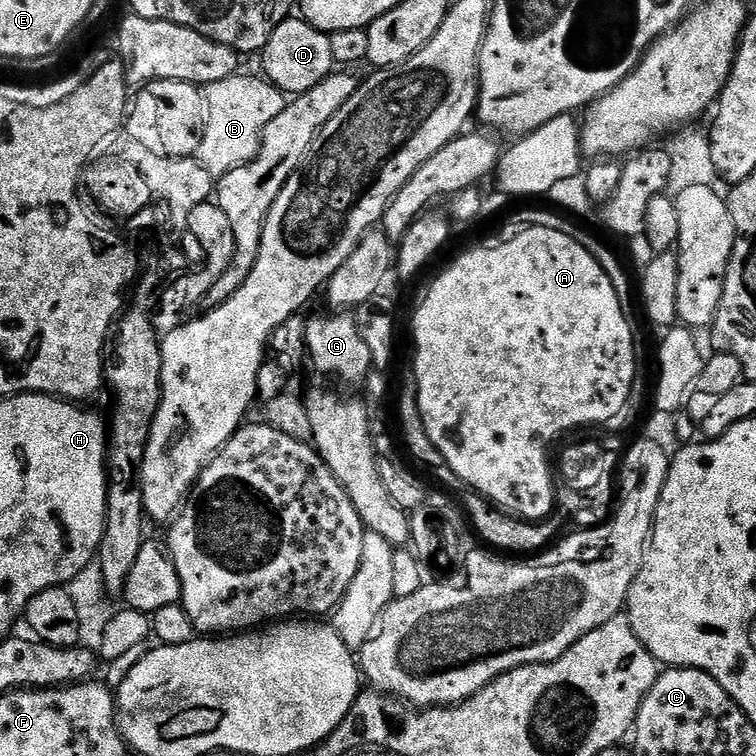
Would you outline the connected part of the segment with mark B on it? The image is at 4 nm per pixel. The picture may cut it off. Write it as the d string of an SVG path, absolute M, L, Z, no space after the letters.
M237 74L222 82L214 82L203 89L207 120L198 159L204 169L219 178L230 170L250 162L260 152L260 139L270 122L282 114L285 93L269 84L267 79Z

